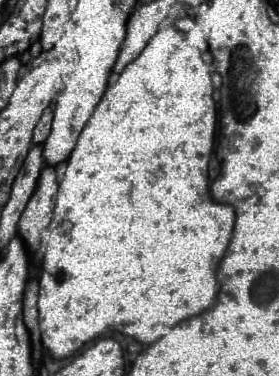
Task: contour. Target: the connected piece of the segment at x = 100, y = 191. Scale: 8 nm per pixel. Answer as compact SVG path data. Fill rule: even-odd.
M186 16L175 21L168 29L160 29L144 47L144 51L116 77L116 81L106 89L102 101L98 103L94 115L90 117L88 125L80 133L80 139L74 151L68 157L68 167L64 179L60 181L60 191L56 197L56 211L52 221L50 239L46 243L46 253L42 261L42 275L40 275L40 299L37 307L40 309L40 332L42 333L43 349L56 360L73 356L84 343L92 341L94 337L106 331L122 331L133 339L148 346L158 337L162 337L170 327L192 317L216 303L216 263L222 259L230 235L234 231L234 209L226 203L216 203L209 193L208 165L214 150L217 126L216 105L213 99L214 87L212 74L218 71L214 63L214 55L210 52L208 35L202 31L195 16ZM186 39L194 46L188 47Z

